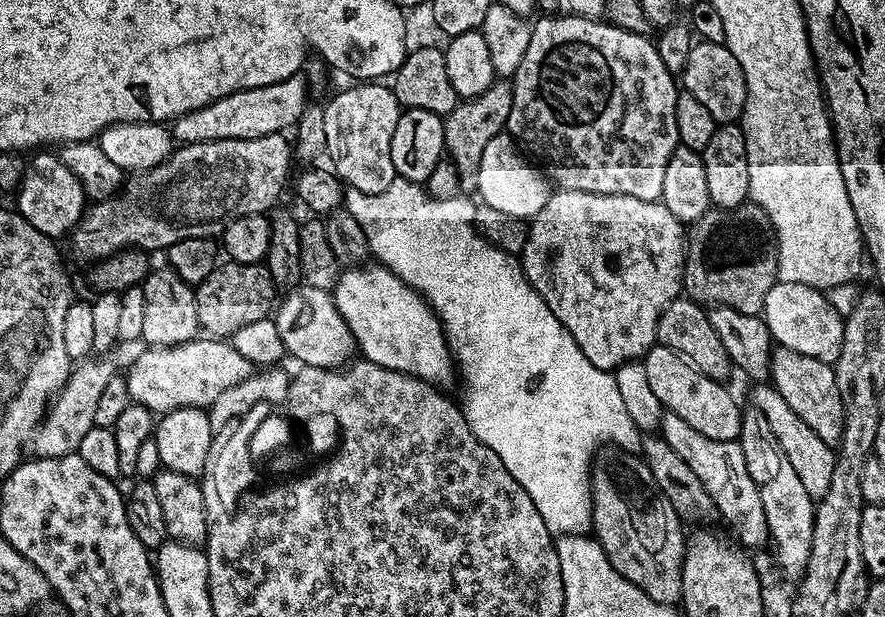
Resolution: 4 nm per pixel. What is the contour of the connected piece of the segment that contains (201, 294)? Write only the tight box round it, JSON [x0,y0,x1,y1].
[196,262,278,338]

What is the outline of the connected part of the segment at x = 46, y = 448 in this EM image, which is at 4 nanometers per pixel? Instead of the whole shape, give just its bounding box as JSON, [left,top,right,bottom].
[30,358,118,458]

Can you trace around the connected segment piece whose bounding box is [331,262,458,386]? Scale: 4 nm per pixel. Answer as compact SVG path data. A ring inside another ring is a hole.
M372 262L369 268L348 266L336 277L331 289L338 314L350 326L359 355L383 368L417 376L427 384L445 386L457 375L458 369L444 337L444 327L420 293L399 280L389 268Z

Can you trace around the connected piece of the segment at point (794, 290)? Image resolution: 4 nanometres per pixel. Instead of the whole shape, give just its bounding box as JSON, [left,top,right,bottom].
[762,282,844,365]

